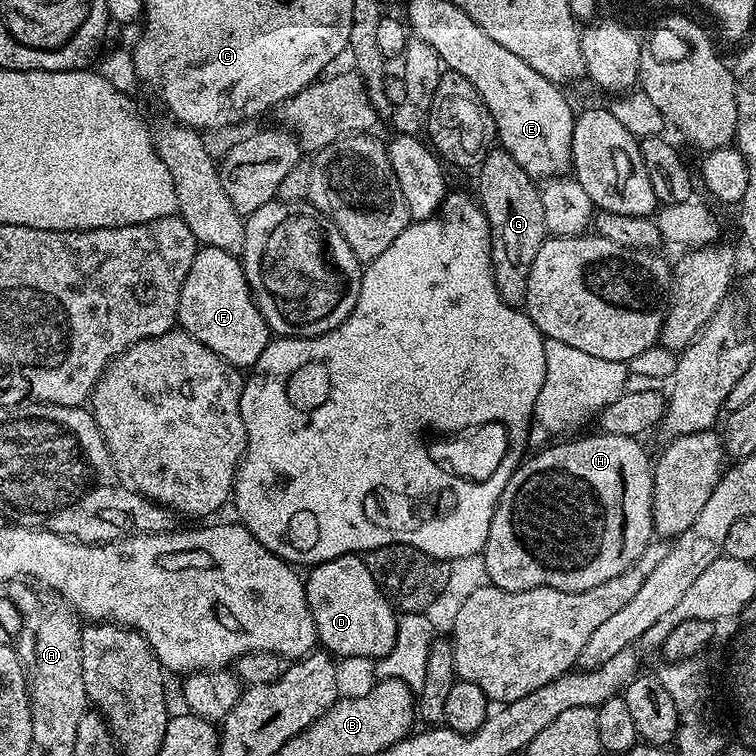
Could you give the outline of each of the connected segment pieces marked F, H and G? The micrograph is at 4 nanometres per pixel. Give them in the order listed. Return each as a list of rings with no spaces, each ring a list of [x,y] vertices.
[[[197,247],[190,274],[182,282],[176,318],[183,331],[241,370],[256,365],[270,339],[268,323],[262,318],[252,287],[248,285],[241,257],[221,248]]]
[[[601,431],[600,436],[584,436],[581,440],[568,438],[565,444],[552,444],[545,452],[537,456],[529,455],[521,463],[520,467],[513,472],[506,490],[502,490],[498,506],[494,510],[494,518],[490,522],[490,534],[486,538],[486,546],[482,553],[487,579],[491,587],[521,592],[531,588],[557,588],[567,592],[581,592],[590,590],[594,586],[602,586],[602,582],[610,582],[610,578],[618,578],[618,574],[626,571],[631,564],[648,549],[653,543],[652,531],[652,474],[654,471],[653,461],[648,460],[648,452],[640,445],[641,441],[634,436],[622,434],[610,434]]]
[[[499,146],[484,155],[477,172],[478,203],[492,231],[492,273],[498,294],[511,308],[523,309],[530,266],[534,266],[534,254],[538,254],[546,239],[540,189],[533,176],[526,174],[510,153]]]

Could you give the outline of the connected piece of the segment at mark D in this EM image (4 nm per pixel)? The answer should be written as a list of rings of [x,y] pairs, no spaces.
[[[363,555],[339,556],[330,562],[313,564],[307,572],[303,577],[304,589],[310,614],[314,618],[316,639],[333,657],[361,656],[379,662],[386,654],[390,654],[396,637],[398,612],[384,597],[378,582],[374,582],[374,574],[370,574],[367,559]]]

